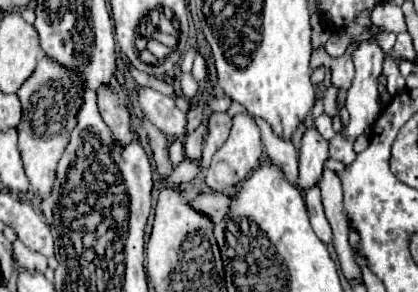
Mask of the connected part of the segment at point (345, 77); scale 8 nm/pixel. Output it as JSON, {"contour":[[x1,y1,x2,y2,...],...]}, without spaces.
{"contour":[[368,28,350,42,348,50,340,58,328,56,324,46,314,48,314,52,312,52,312,56,316,56,314,66,322,66,322,68,330,70,332,72,332,84,336,88,348,88,350,86,350,82,352,82,352,66,354,66,352,64,352,48,356,48,356,44,360,44,360,40,368,40]]}

